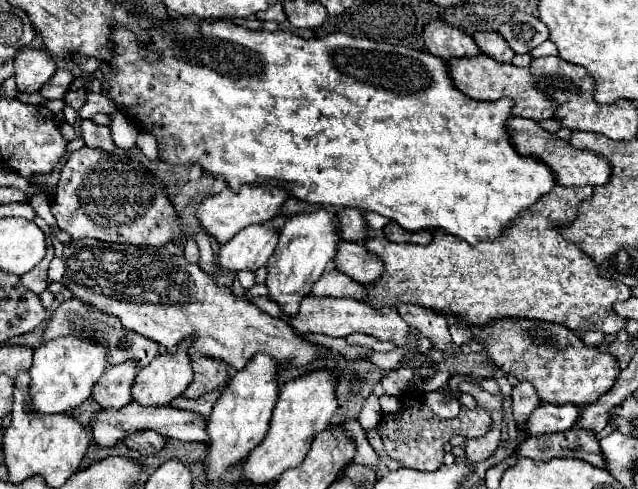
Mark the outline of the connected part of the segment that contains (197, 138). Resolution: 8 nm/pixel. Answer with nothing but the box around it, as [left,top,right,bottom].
[102,18,556,244]

